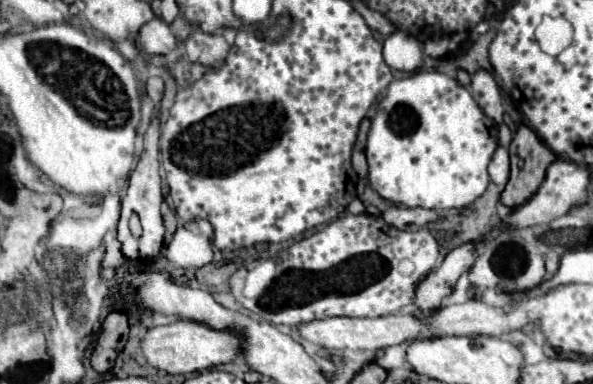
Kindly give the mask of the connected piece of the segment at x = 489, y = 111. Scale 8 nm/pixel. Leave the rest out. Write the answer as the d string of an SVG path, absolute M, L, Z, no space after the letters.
M478 69L472 75L470 91L472 91L472 97L476 99L476 103L482 107L482 111L490 119L494 119L496 123L502 123L504 107L502 107L500 89L498 89L498 83L494 81L494 75L490 71L486 71L486 69Z

